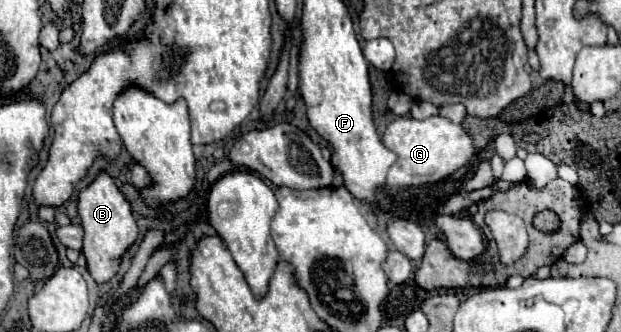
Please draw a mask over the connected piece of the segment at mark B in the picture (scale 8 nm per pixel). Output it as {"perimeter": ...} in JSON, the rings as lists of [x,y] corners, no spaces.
{"perimeter":[[[99,172],[97,178],[85,190],[79,192],[77,212],[85,232],[83,254],[87,258],[87,268],[97,282],[107,282],[117,274],[121,254],[137,240],[139,234],[131,206],[117,188],[117,184],[113,182],[113,178],[107,172]]]}

